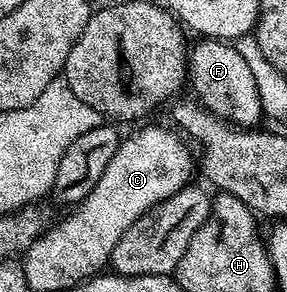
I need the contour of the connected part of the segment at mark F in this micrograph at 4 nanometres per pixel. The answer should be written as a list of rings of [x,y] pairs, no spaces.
[[[203,37],[197,41],[199,42],[194,42],[188,50],[188,78],[190,86],[193,85],[199,92],[200,102],[216,115],[225,117],[231,112],[234,122],[249,127],[256,126],[256,122],[262,120],[264,112],[257,93],[257,83],[245,57],[242,57],[234,44],[226,40]]]

